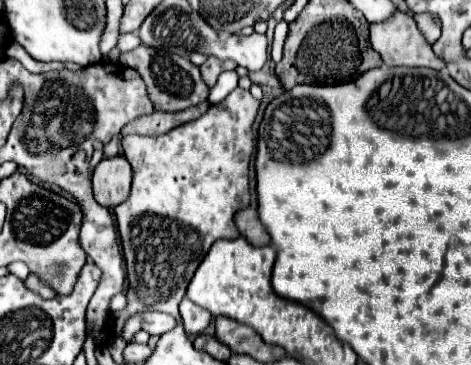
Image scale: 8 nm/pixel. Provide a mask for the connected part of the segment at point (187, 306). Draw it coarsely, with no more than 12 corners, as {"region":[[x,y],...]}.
{"region":[[192,300],[180,302],[188,334],[202,334],[212,314]]}

